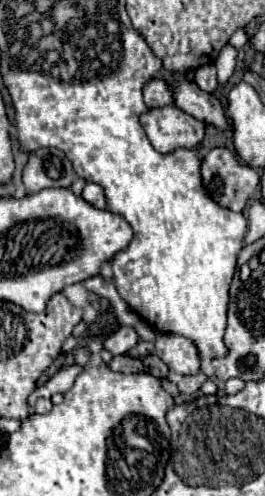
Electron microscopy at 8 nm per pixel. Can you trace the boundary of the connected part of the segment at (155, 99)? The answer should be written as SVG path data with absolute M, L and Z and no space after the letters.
M158 76L152 82L148 82L148 86L144 88L144 102L146 102L148 108L176 106L176 102L174 102L174 88L170 86L168 80Z

